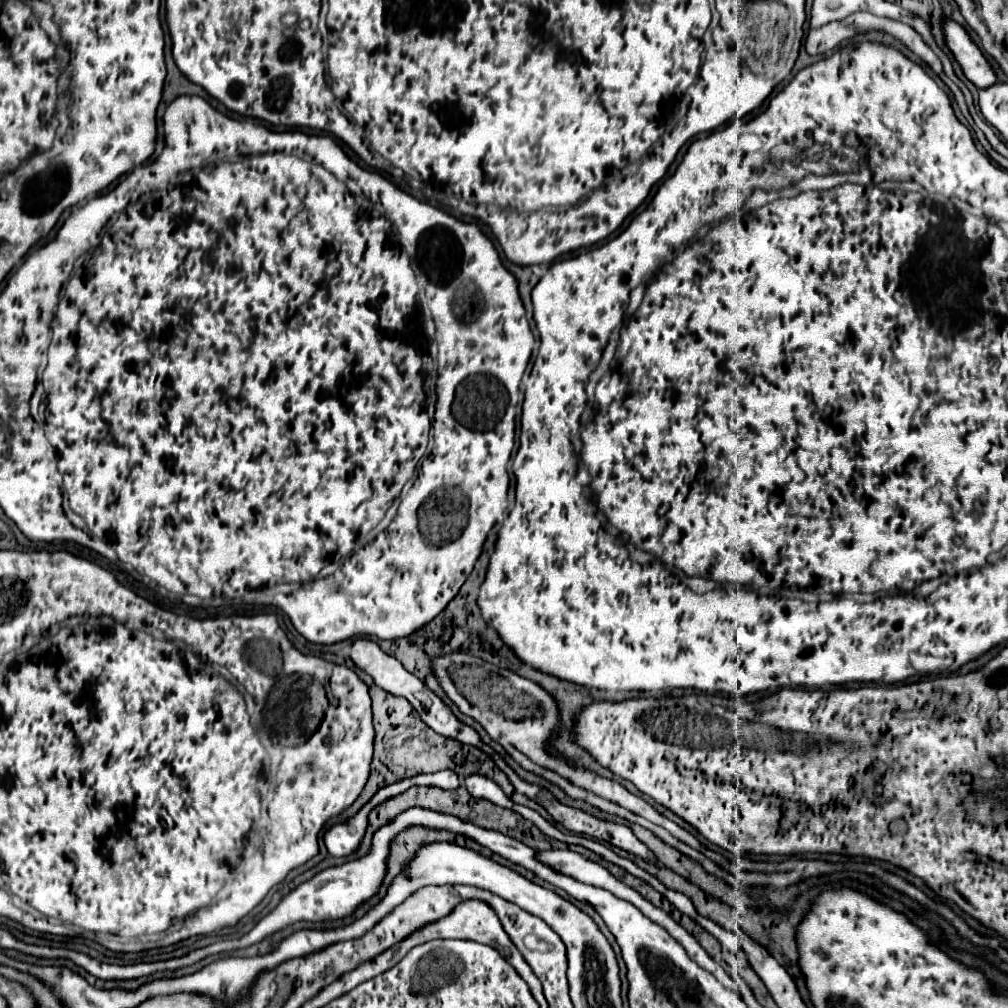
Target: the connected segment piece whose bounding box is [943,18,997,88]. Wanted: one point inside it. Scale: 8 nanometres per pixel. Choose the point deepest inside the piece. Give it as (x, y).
(976, 67)

